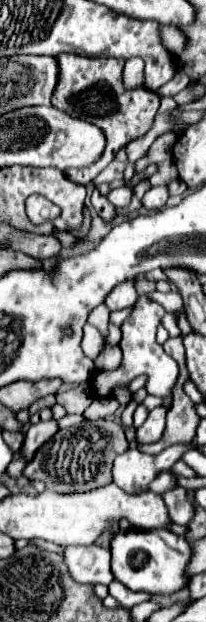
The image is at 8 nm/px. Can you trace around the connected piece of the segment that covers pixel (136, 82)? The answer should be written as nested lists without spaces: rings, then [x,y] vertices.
[[[131,58],[123,68],[123,84],[126,89],[145,88],[144,61],[141,58]]]

